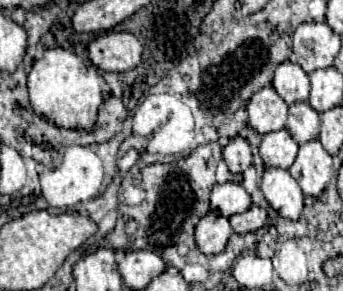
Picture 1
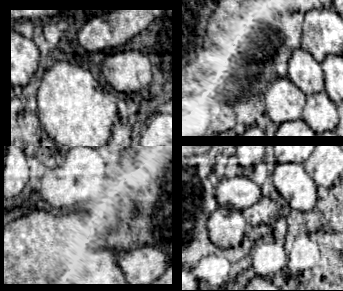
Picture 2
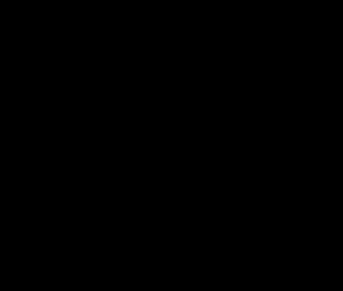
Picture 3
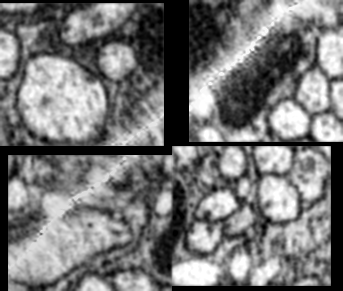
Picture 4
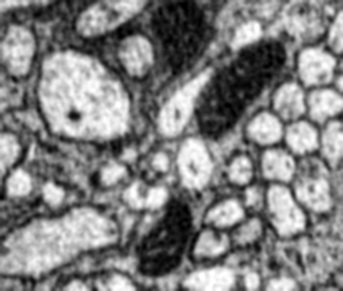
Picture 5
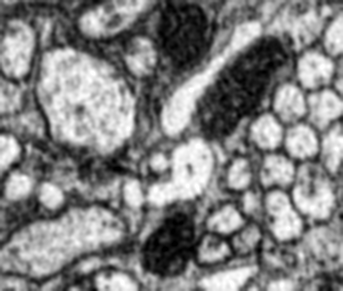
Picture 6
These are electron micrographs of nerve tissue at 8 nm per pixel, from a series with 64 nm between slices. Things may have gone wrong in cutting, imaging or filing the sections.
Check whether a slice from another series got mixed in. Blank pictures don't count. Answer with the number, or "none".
none

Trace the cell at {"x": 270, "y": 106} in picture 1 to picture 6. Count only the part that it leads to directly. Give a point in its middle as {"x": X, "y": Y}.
{"x": 266, "y": 133}

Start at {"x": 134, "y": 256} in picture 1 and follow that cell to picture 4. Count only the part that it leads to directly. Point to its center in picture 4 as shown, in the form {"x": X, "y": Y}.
{"x": 133, "y": 286}

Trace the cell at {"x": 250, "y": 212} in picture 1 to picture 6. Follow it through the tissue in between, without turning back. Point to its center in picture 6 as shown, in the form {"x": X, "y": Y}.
{"x": 244, "y": 242}

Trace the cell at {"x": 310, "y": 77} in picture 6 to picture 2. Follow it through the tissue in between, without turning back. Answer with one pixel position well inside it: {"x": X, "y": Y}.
{"x": 324, "y": 31}

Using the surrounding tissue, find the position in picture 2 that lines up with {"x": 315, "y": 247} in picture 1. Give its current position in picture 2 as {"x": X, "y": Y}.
{"x": 328, "y": 233}

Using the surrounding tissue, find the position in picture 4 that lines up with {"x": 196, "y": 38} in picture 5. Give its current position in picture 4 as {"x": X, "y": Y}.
{"x": 212, "y": 40}

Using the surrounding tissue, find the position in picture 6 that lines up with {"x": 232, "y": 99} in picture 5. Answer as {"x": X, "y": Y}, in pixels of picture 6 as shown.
{"x": 235, "y": 96}

